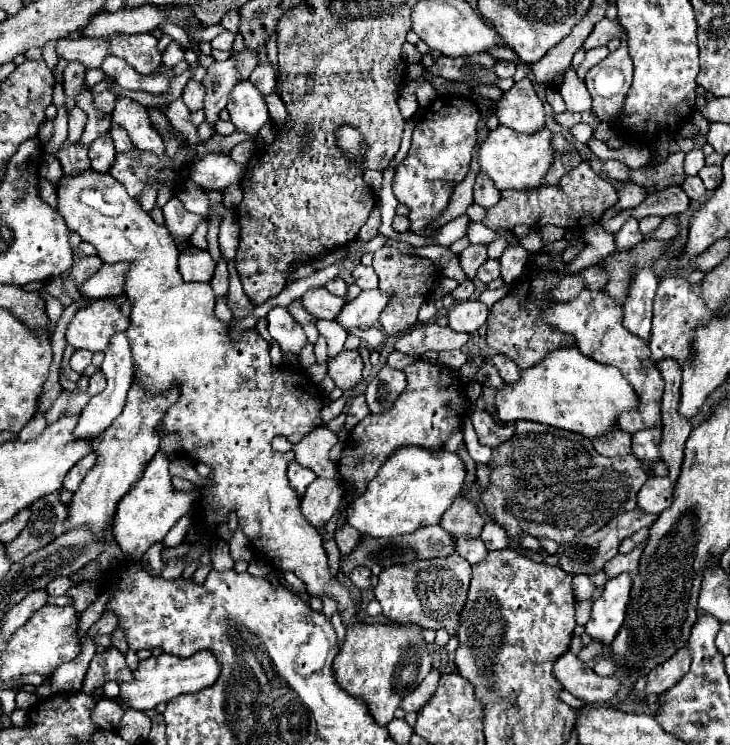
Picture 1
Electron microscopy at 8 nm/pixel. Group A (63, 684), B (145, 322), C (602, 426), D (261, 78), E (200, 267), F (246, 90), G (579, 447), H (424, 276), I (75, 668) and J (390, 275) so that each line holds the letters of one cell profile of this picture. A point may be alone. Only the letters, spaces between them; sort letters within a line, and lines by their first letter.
A I
B
C
D
E
F
G
H J

